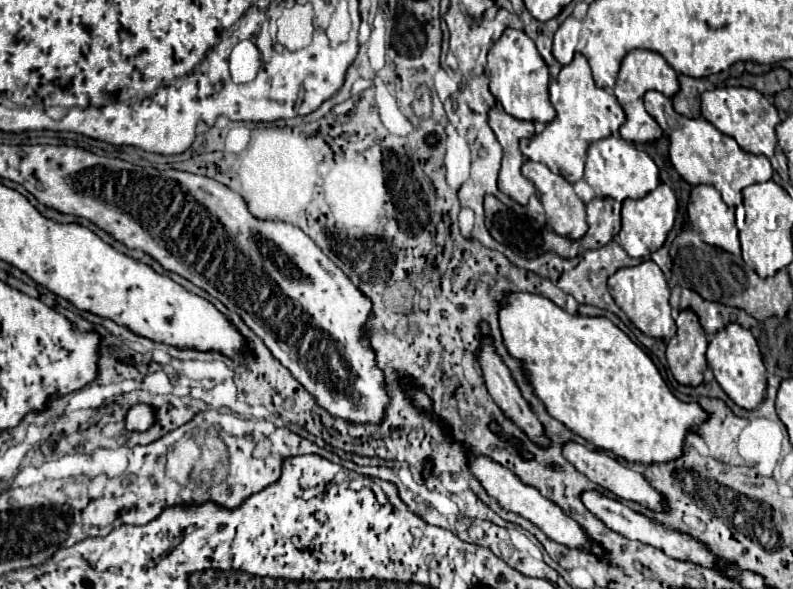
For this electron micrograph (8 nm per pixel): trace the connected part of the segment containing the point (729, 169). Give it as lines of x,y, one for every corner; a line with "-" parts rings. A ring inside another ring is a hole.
648,91
644,95
644,105
646,111
658,121
662,131
670,137
670,161
674,169
680,173
680,177
690,185
700,185
700,183
714,185
722,193
722,201
728,207
740,205
744,187
768,181
772,177
772,165
764,155
752,155
742,151
732,137
720,133
704,117
688,119
684,115
678,115
672,109
670,97
658,91

